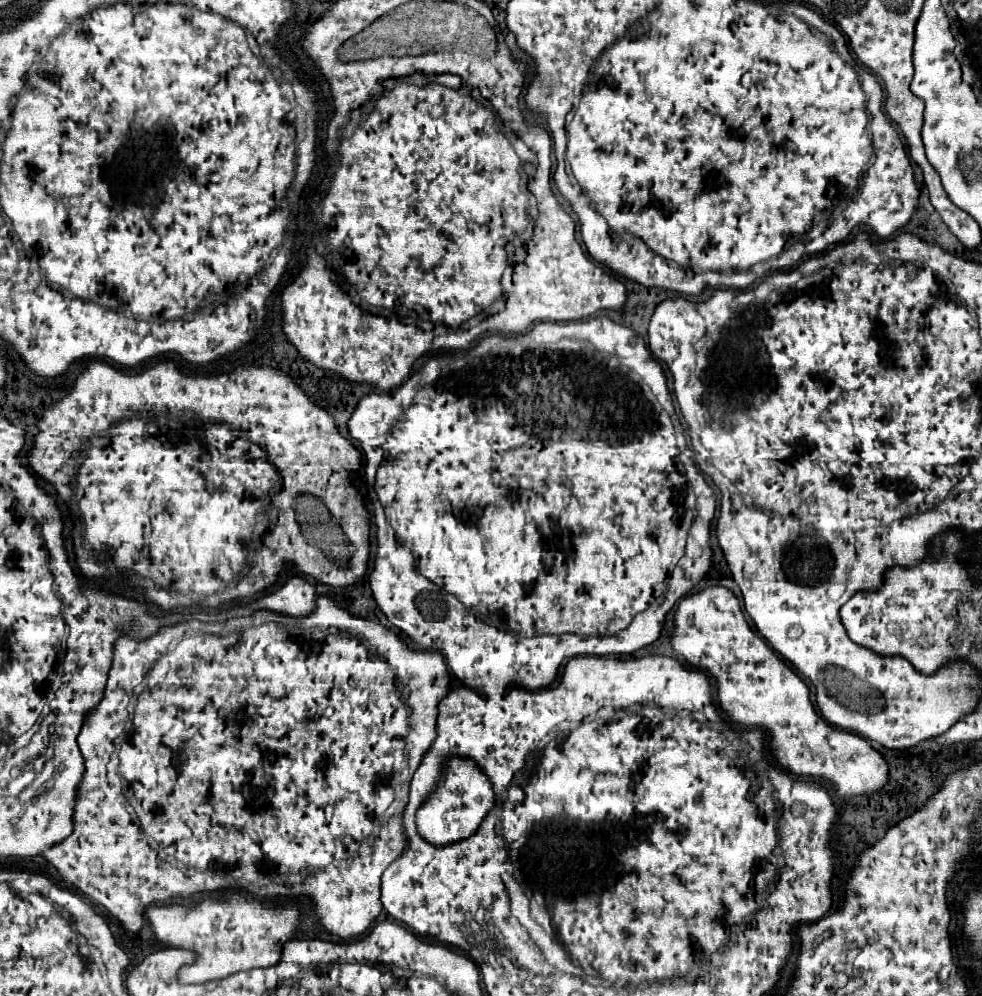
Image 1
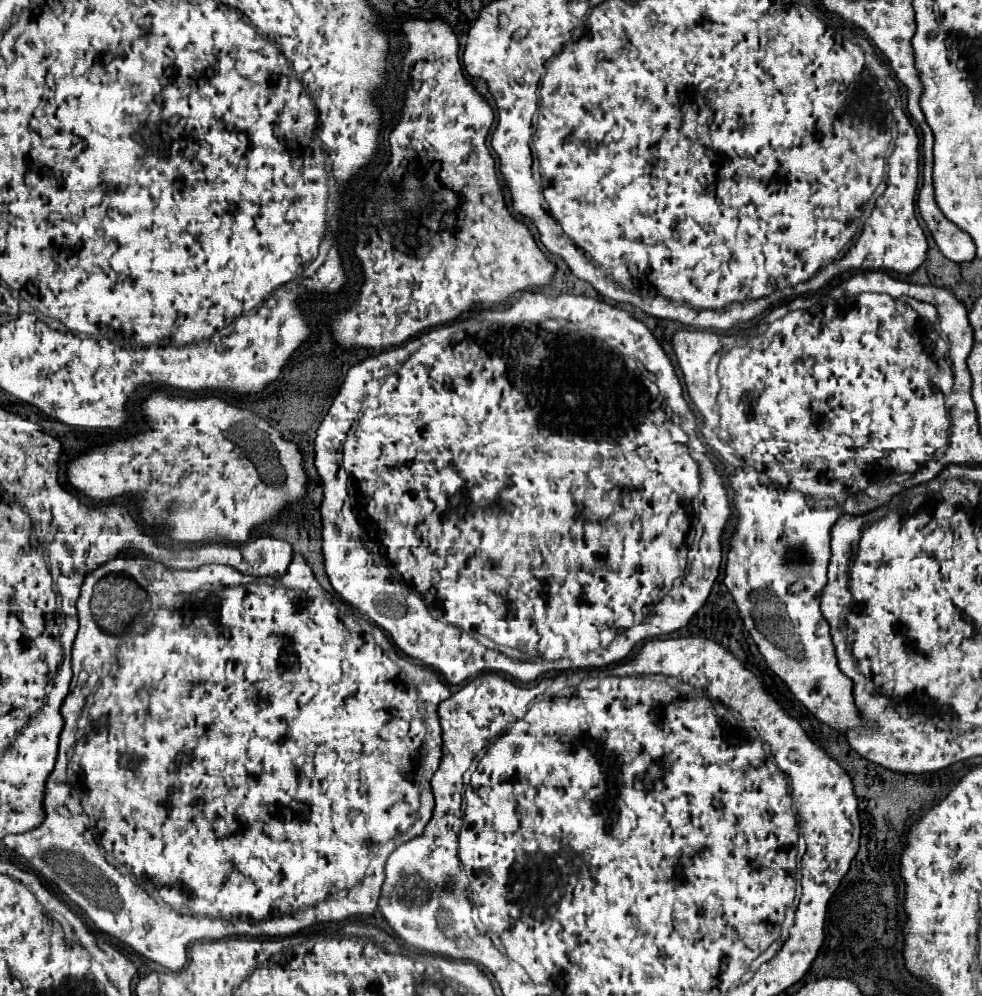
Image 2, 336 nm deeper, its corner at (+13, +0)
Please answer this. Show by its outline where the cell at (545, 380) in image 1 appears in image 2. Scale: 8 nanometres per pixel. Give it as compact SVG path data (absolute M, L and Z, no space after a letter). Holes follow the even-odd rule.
M522 294L522 296L526 296L526 300L520 298L518 302L526 302L526 306L532 308L528 310L528 314L534 314L534 316L518 314L518 318L528 318L528 322L500 324L500 322L488 322L488 320L464 318L454 324L432 328L412 338L418 342L408 340L410 344L384 350L380 354L369 355L356 366L352 366L346 372L344 384L338 396L334 398L328 414L324 416L314 438L314 466L324 490L324 498L320 506L322 554L324 554L326 576L332 588L346 602L350 602L354 608L358 608L370 620L374 620L382 630L388 628L388 634L406 656L420 660L424 666L434 668L436 672L444 676L448 684L462 684L464 680L476 678L486 672L502 672L520 682L532 682L540 674L550 670L606 666L606 664L624 660L644 640L652 640L656 636L670 634L674 630L684 628L692 620L692 616L706 604L706 598L710 596L710 590L714 586L714 580L718 576L718 568L722 562L722 534L732 516L724 480L718 474L714 462L706 456L706 448L700 446L698 450L692 450L694 458L690 456L690 448L686 448L686 440L690 438L698 440L696 436L698 420L682 396L682 386L670 358L666 356L660 342L652 336L652 332L640 320L630 316L626 310L612 308L602 300L598 304L596 298L572 296L572 294L566 294L566 298L564 294L556 298L546 296L546 314L542 314L540 300L536 310L536 302L532 300L536 298L534 294ZM564 310L566 310L566 320L564 320ZM536 312L538 312L538 320L536 320ZM414 346L418 348L414 350ZM368 396L374 396L374 398L366 400ZM364 400L366 404L362 408ZM360 408L364 412L360 412ZM673 411L682 420L678 420L678 416L674 416ZM358 414L360 414L360 420L358 420ZM356 420L358 420L358 428L355 425ZM684 428L688 434L684 432ZM350 432L354 432L354 436L346 440ZM343 444L344 468L342 467ZM694 460L698 464L694 464ZM698 472L702 472L702 492L700 492ZM348 482L352 492L356 492L362 498L366 514L382 532L384 554L386 554L386 560L390 560L392 568L376 566L370 550L366 548L362 534L354 534L358 530L358 518L352 514L352 504L348 498ZM696 496L702 496L702 508L699 509L697 517L708 515L708 519L704 522L704 534L700 538L698 552L692 552L686 564L686 554L690 548L688 538L690 538L690 532L694 530L692 500L696 500ZM402 580L408 588L402 584ZM410 588L414 588L422 598L414 594L410 596ZM442 620L446 620L448 624ZM534 652L542 652L542 656L534 656Z

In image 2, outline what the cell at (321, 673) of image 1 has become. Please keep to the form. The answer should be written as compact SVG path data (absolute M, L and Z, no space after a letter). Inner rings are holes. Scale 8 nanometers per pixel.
M122 554L118 556L116 560L108 560L106 564L100 564L100 568L96 568L96 572L88 572L86 578L84 578L84 584L82 584L82 592L80 592L80 600L78 600L78 618L80 618L80 630L78 630L78 636L76 636L76 642L72 646L72 670L74 670L74 678L72 678L72 684L70 684L70 694L66 696L64 704L62 704L62 718L64 718L64 730L60 734L60 746L58 746L58 756L56 756L56 764L54 764L54 770L50 772L48 780L46 780L46 792L44 792L44 820L40 826L36 826L32 832L24 832L24 834L8 834L4 836L4 844L18 852L20 856L24 856L30 866L40 872L46 880L54 882L60 891L68 896L68 899L77 905L84 914L92 921L94 926L114 938L118 938L120 942L124 942L126 946L130 946L134 952L166 966L168 970L182 970L184 964L186 964L186 958L188 958L188 946L192 942L198 942L198 940L220 940L220 938L226 938L226 936L292 936L312 924L318 924L318 922L346 922L346 920L352 920L352 918L366 918L366 916L372 916L372 912L376 910L378 906L378 896L380 896L380 888L384 884L384 866L386 866L386 858L404 842L416 838L422 834L424 826L428 824L430 816L432 816L432 808L434 808L434 800L432 800L432 792L430 792L430 786L428 786L428 780L424 784L416 784L414 780L414 772L416 772L416 760L420 760L420 748L422 748L422 740L426 738L426 746L428 750L440 750L442 746L442 740L440 740L440 722L438 722L438 704L442 700L446 700L450 696L450 690L446 688L446 684L440 680L440 676L426 668L426 666L420 666L418 664L418 670L414 668L406 668L406 660L402 656L392 656L388 650L394 650L392 642L386 638L386 634L374 624L370 622L362 612L354 610L352 606L348 606L346 602L342 600L336 600L332 596L308 596L306 592L302 590L308 590L310 584L314 582L314 574L310 570L310 566L306 564L304 556L302 554L294 554L286 574L282 578L278 579L280 584L254 584L254 582L248 582L248 584L242 584L242 572L238 572L236 568L232 566L222 566L222 564L206 564L206 566L200 566L198 570L194 572L188 572L188 570L170 570L166 568L162 562L154 562L154 560L148 560L144 558L142 554ZM222 584L222 586L218 586ZM288 586L288 588L286 588ZM196 590L196 592L194 592ZM176 594L176 596L174 596ZM174 596L174 598L172 598ZM200 596L210 596L210 598L200 598ZM168 600L168 604L166 604ZM150 606L160 606L156 610L150 610ZM132 620L132 622L130 622ZM128 626L128 628L126 628ZM126 630L126 634L124 634ZM122 640L122 642L120 642ZM116 652L116 664L102 676L104 672L104 662L106 660L112 660ZM364 662L370 662L370 668L364 668ZM102 676L102 678L100 678ZM418 678L418 682L416 682ZM100 680L100 686L96 688ZM96 688L96 690L94 690ZM94 690L94 702L92 706L88 708L88 726L86 726L86 732L76 740L74 734L76 734L76 720L86 704L86 696ZM196 700L196 702L194 702ZM200 700L204 700L204 704L200 704ZM310 700L310 702L308 702ZM314 706L314 708L312 708ZM76 742L76 746L74 746ZM74 746L74 754L70 758L70 774L68 774L68 784L72 784L74 790L80 790L80 802L74 800L70 796L70 788L66 784L66 752ZM322 780L322 782L320 782ZM422 790L422 792L420 792ZM262 794L262 796L260 796ZM266 794L266 796L264 796ZM278 802L278 804L276 804ZM84 808L84 812L82 812ZM88 818L90 818L90 828L94 830L96 836L92 836L92 830L88 828ZM260 834L260 836L256 836ZM266 834L266 838L262 836ZM262 838L262 840L260 840ZM334 838L334 840L332 840ZM100 842L100 844L98 844ZM284 848L284 850L282 850ZM106 850L106 852L104 852ZM62 852L70 852L70 854L62 854ZM110 854L114 858L114 864L110 862L110 858L106 856ZM268 868L268 870L266 870ZM288 868L288 870L286 870ZM216 870L216 872L214 872ZM276 872L276 874L274 874ZM282 872L282 874L280 874ZM126 874L130 876L126 876ZM118 876L118 880L116 880ZM134 876L134 878L132 878ZM136 882L136 884L134 884ZM192 904L192 906L190 906Z

